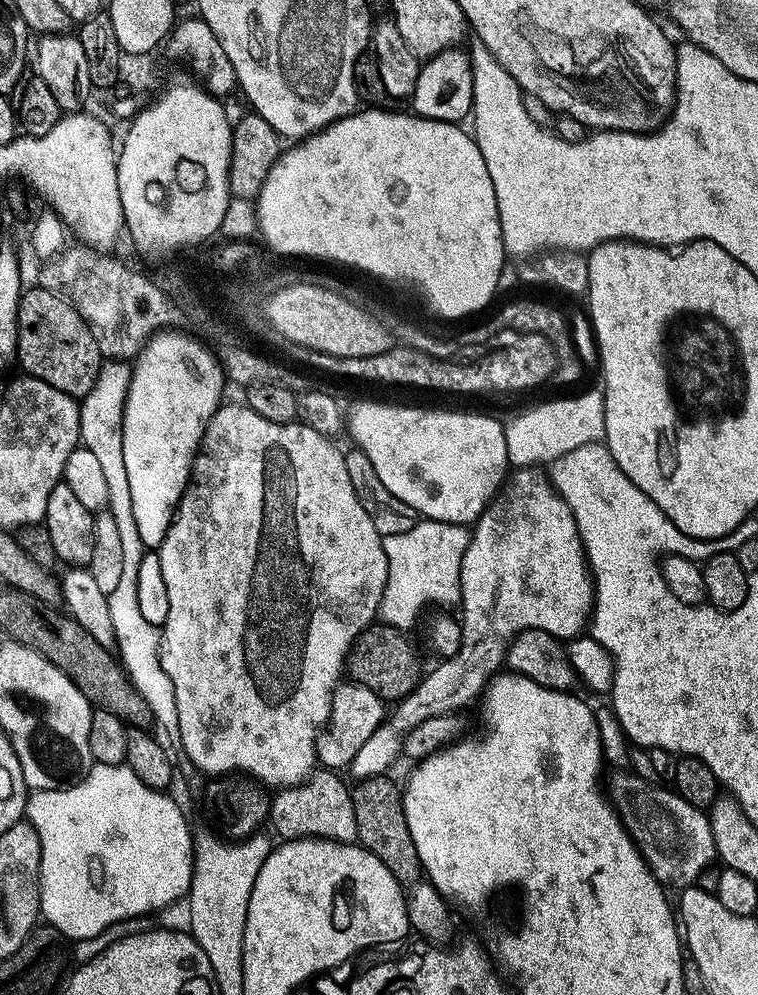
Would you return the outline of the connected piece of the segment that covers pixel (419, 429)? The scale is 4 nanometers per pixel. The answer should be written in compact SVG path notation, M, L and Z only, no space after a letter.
M360 400L346 412L346 432L352 435L351 443L370 458L382 486L386 486L394 498L402 498L402 502L421 517L465 526L484 513L501 491L504 475L510 471L504 429L505 425L494 417L479 416L476 412L439 412L436 408L379 404L376 400Z

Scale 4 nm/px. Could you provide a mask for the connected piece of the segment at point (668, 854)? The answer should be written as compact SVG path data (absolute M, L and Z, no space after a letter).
M616 770L611 774L613 776L606 780L607 795L652 871L652 877L665 886L695 885L700 872L713 867L717 859L709 813L703 808L690 806L690 802L671 787L637 776L631 770Z

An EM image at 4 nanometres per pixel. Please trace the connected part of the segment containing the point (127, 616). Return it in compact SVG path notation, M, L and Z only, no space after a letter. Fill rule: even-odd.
M109 359L100 365L98 378L80 402L81 445L96 456L104 473L108 494L107 512L114 518L122 541L122 574L113 592L108 593L110 622L114 622L114 645L118 659L133 686L146 700L157 725L170 734L178 733L178 706L174 702L174 682L162 670L160 661L161 629L146 622L138 606L138 572L146 549L138 538L134 523L134 502L130 498L130 481L126 475L126 461L122 453L122 426L126 394L130 390L133 365L125 360Z

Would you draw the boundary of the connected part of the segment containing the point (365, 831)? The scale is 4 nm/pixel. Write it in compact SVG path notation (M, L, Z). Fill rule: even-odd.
M386 774L371 776L370 779L359 781L351 789L351 793L360 846L370 850L382 861L402 886L415 884L423 877L423 868L406 824L403 791L399 783L396 784Z

